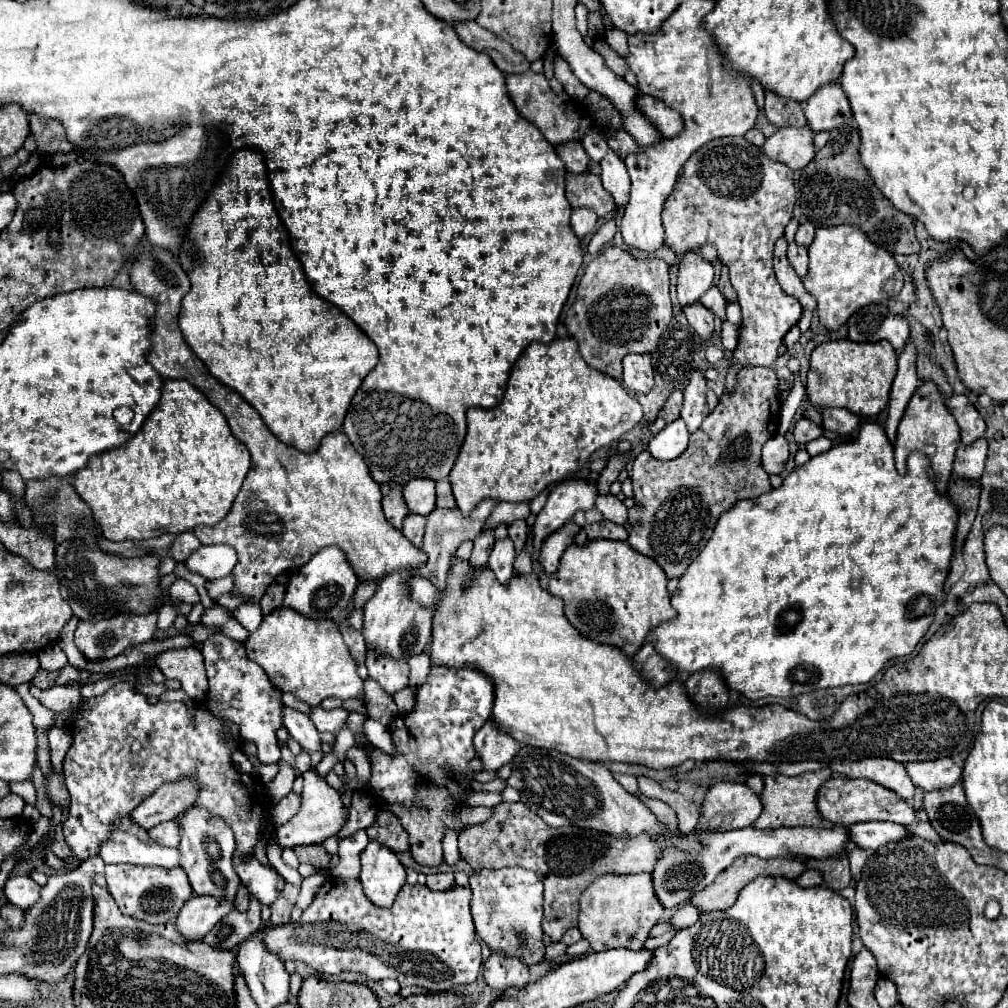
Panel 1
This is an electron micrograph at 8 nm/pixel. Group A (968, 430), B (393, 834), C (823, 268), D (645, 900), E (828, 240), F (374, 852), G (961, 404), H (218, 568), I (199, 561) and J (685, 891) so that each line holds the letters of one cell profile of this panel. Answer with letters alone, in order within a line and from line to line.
A G
B
C E
D
F
H I
J

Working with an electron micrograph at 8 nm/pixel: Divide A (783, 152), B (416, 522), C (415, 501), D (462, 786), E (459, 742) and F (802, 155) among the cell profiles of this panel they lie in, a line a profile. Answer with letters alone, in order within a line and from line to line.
A F
B
C
D E

